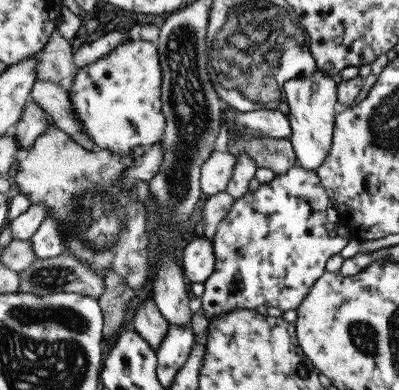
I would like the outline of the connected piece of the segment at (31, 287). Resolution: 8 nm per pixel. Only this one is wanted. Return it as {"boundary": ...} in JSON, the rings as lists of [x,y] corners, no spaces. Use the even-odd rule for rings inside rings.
{"boundary":[[[67,252],[55,257],[39,258],[34,264],[18,274],[19,289],[17,292],[29,292],[29,294],[35,294],[35,296],[55,294],[55,292],[75,292],[81,294],[81,296],[91,296],[91,298],[99,300],[99,296],[106,288],[104,280],[81,262]]]}

